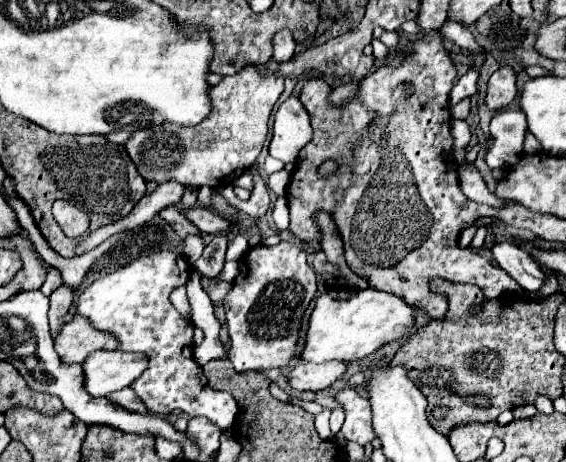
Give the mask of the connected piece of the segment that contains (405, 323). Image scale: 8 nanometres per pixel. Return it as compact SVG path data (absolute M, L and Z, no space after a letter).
M332 286L324 290L310 314L306 342L300 358L304 362L354 362L364 356L370 356L380 346L402 338L404 334L414 330L414 314L418 310L410 308L400 296L380 292L374 288L356 290Z

